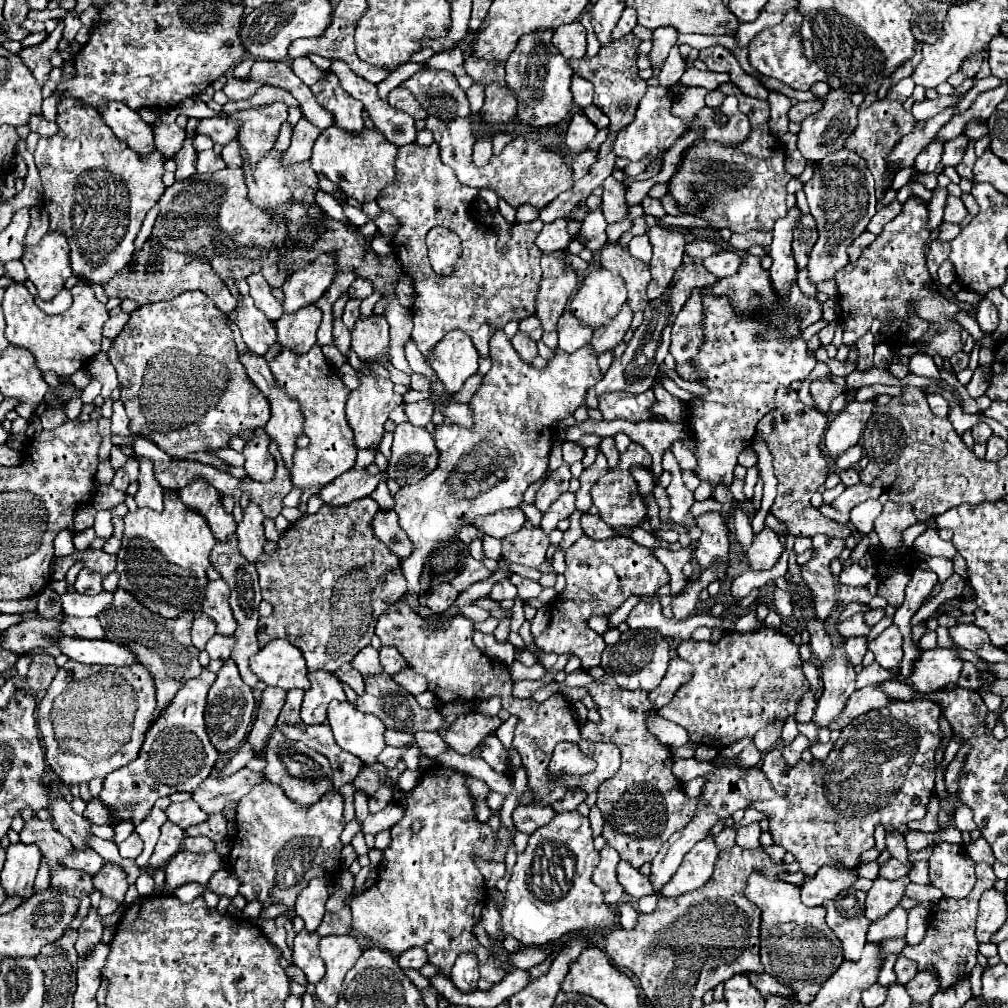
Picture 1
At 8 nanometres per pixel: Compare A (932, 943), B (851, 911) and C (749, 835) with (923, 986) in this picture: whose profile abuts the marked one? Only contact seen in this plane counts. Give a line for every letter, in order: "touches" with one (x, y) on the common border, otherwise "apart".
A: touches (934, 976)
B: apart
C: apart

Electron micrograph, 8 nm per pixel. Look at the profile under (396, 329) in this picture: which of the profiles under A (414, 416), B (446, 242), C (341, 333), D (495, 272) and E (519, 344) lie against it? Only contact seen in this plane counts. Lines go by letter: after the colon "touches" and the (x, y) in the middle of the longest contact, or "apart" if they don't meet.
A: apart
B: apart
C: apart
D: touches (412, 323)
E: apart

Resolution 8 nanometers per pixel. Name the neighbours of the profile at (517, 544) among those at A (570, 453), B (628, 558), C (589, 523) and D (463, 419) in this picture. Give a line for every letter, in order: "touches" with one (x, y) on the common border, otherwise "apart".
A: apart
B: apart
C: apart
D: apart

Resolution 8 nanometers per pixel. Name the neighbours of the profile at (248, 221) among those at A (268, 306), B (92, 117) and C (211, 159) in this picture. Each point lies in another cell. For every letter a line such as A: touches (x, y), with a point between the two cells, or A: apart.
A: touches (263, 277)
B: touches (162, 195)
C: touches (211, 172)

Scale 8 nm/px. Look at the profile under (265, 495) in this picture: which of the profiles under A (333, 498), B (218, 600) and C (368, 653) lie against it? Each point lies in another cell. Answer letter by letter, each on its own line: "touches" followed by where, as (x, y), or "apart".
A: apart
B: apart
C: apart

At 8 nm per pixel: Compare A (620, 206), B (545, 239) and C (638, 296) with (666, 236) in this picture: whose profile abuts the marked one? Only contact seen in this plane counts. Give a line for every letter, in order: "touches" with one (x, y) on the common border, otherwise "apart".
A: apart
B: apart
C: touches (648, 282)

